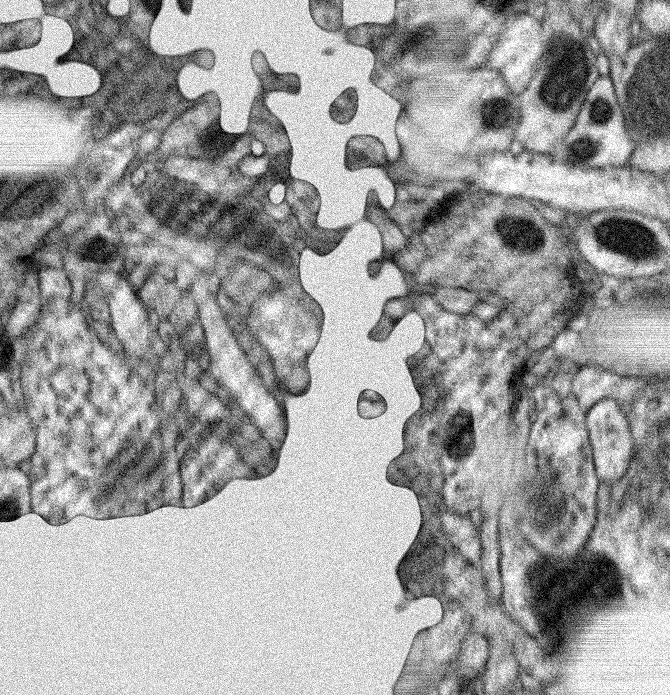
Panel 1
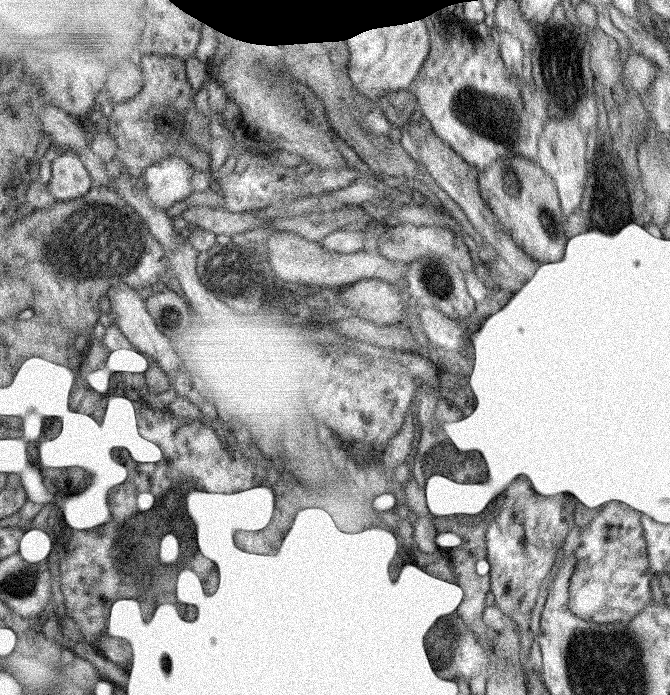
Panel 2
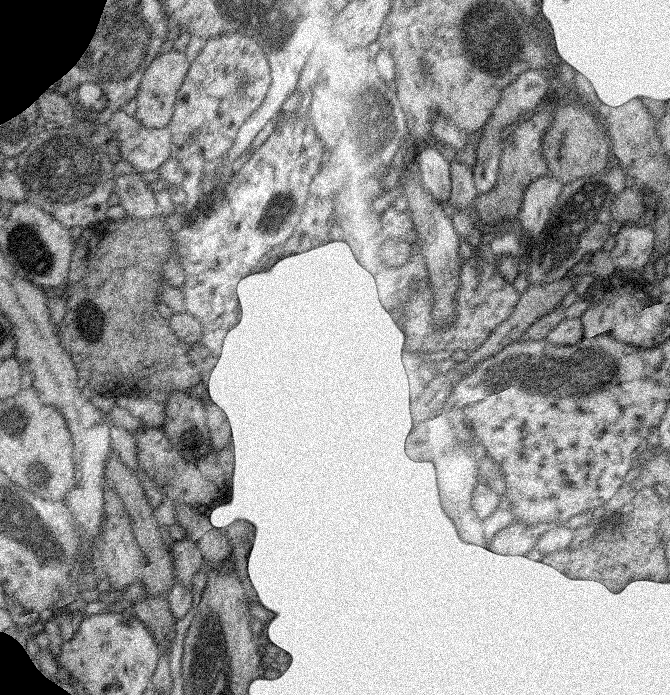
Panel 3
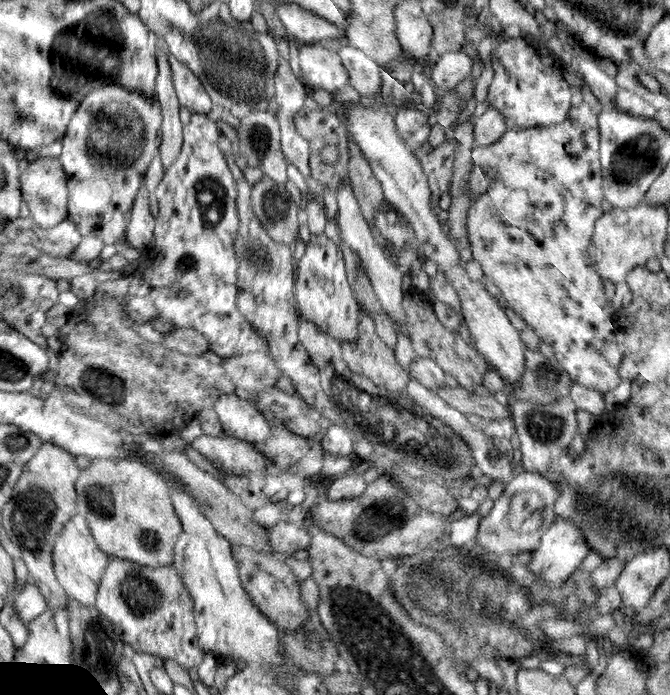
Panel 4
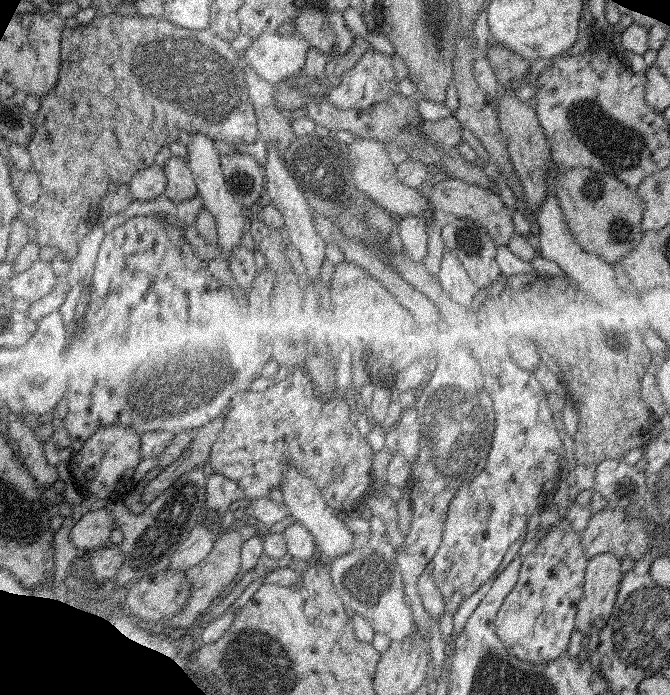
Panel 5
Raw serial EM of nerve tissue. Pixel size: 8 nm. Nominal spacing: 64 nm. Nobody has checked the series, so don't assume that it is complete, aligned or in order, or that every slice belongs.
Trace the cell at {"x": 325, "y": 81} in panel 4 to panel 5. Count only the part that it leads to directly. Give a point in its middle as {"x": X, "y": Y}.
{"x": 300, "y": 543}

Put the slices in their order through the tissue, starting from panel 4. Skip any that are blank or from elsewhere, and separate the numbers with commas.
4, 1, 3, 5, 2

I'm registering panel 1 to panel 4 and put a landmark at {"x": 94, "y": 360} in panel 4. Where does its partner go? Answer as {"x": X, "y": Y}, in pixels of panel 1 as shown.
{"x": 537, "y": 262}

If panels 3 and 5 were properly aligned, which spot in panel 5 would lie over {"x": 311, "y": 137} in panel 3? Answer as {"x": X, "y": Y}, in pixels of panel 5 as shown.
{"x": 443, "y": 579}

